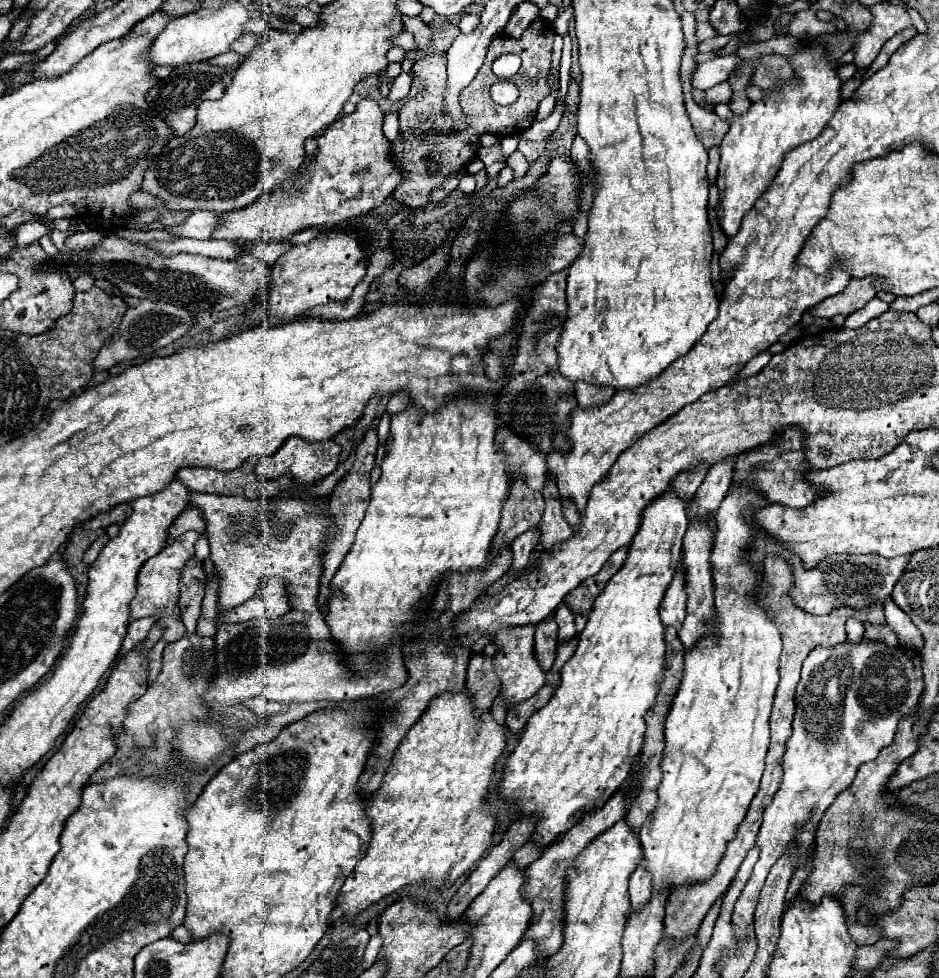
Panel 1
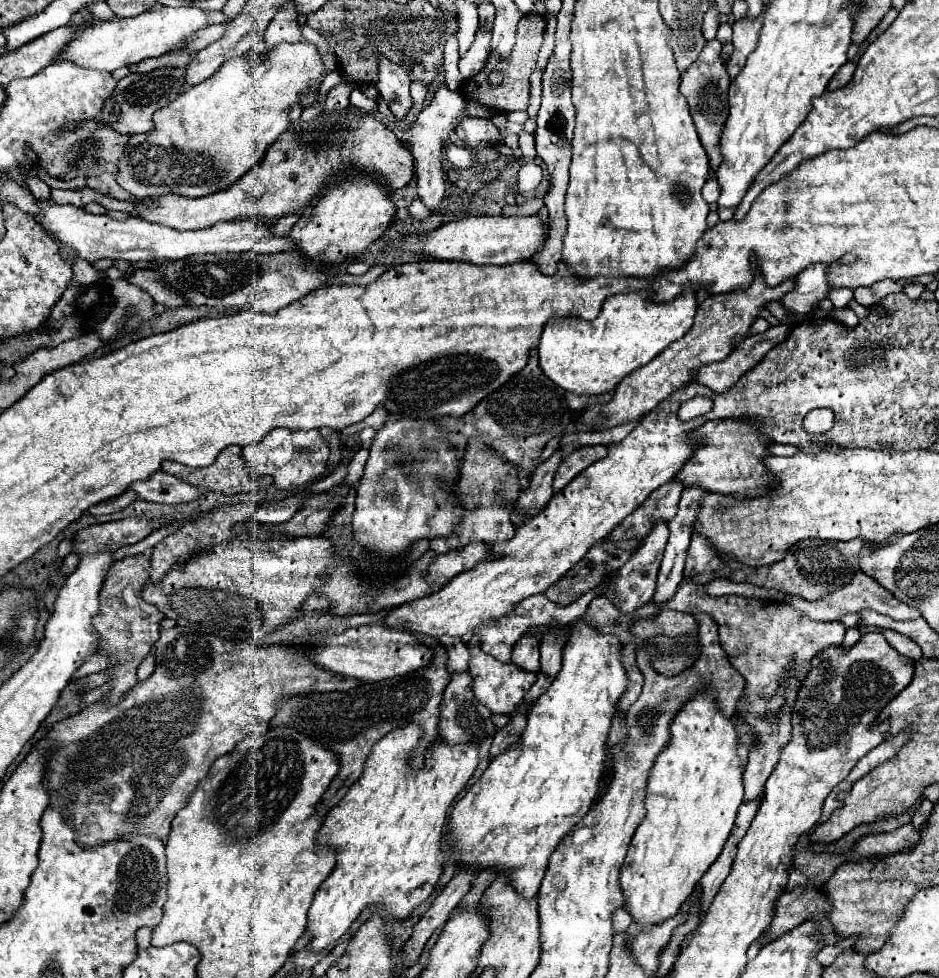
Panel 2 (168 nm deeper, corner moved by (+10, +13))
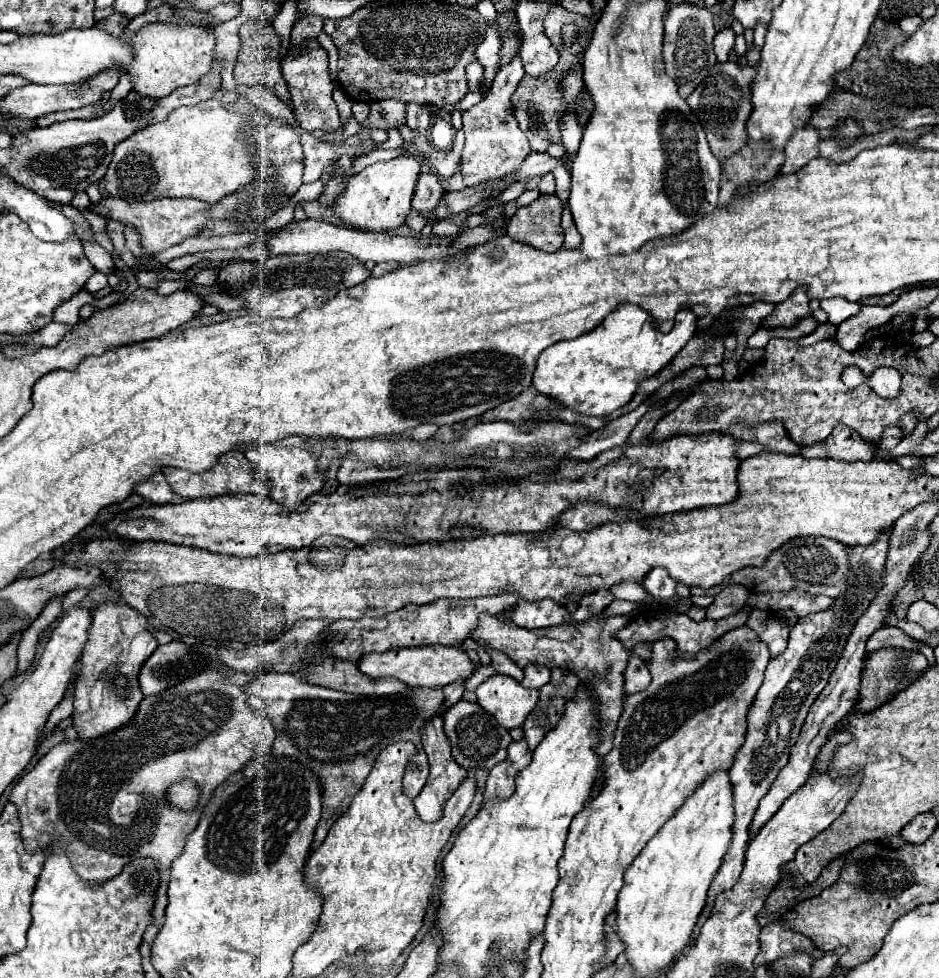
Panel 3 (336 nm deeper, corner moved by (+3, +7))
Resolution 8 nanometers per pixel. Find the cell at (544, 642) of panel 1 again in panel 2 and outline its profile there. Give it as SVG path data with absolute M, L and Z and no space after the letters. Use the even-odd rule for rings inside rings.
M523 635L513 647L511 661L523 671L537 673L539 671L539 639L535 639L533 635Z

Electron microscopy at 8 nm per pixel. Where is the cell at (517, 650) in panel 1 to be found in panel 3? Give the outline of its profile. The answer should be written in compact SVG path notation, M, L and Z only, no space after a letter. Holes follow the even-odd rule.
M492 675L476 689L478 705L486 709L502 727L522 727L528 713L538 703L538 689L524 689L510 675Z

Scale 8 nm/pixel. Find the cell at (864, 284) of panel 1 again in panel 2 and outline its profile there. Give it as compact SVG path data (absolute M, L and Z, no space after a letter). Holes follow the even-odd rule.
M811 265L795 277L795 287L781 297L781 305L787 309L787 313L807 315L821 299L825 299L829 291L825 271L827 265Z

